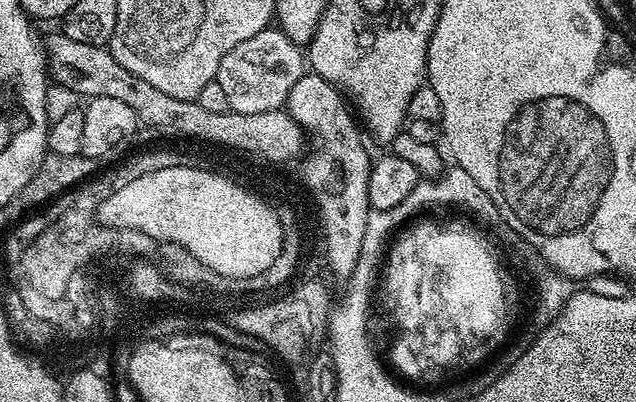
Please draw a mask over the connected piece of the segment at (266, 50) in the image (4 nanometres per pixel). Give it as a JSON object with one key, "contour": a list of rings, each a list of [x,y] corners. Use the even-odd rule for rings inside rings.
{"contour":[[[278,26],[241,41],[241,45],[229,49],[221,57],[221,65],[215,74],[215,82],[221,85],[227,98],[227,106],[237,113],[269,113],[280,110],[286,104],[293,85],[305,73],[305,51],[300,44],[289,41]]]}

